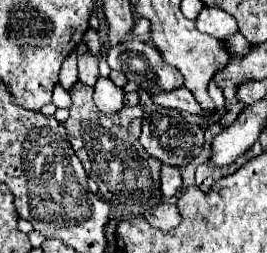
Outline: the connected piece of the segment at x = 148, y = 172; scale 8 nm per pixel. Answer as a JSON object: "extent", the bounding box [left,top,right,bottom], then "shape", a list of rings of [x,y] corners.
{"extent":[64,84,162,216],"shape":[[[76,84],[70,88],[72,106],[70,116],[64,122],[68,140],[84,164],[86,174],[98,184],[102,198],[120,212],[142,216],[144,210],[150,210],[162,200],[160,194],[160,162],[146,154],[140,146],[140,124],[142,124],[142,106],[124,108],[116,118],[108,118],[96,110],[92,100],[92,88],[86,84]]]}

